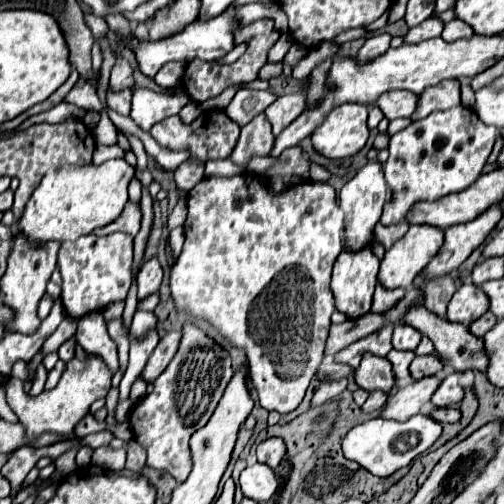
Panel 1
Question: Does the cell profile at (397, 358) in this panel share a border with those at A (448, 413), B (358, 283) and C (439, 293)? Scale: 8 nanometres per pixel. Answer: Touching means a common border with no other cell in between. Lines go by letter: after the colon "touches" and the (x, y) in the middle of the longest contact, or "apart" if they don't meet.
A: apart
B: apart
C: apart

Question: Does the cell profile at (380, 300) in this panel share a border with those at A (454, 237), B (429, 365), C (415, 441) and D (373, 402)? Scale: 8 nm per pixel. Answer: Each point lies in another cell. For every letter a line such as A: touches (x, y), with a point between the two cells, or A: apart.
A: apart
B: apart
C: apart
D: apart

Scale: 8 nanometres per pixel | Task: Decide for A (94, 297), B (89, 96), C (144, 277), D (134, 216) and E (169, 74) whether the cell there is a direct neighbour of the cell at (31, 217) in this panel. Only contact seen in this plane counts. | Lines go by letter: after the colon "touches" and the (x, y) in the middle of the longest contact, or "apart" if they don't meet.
A: touches (77, 238)
B: apart
C: apart
D: touches (113, 220)
E: apart

